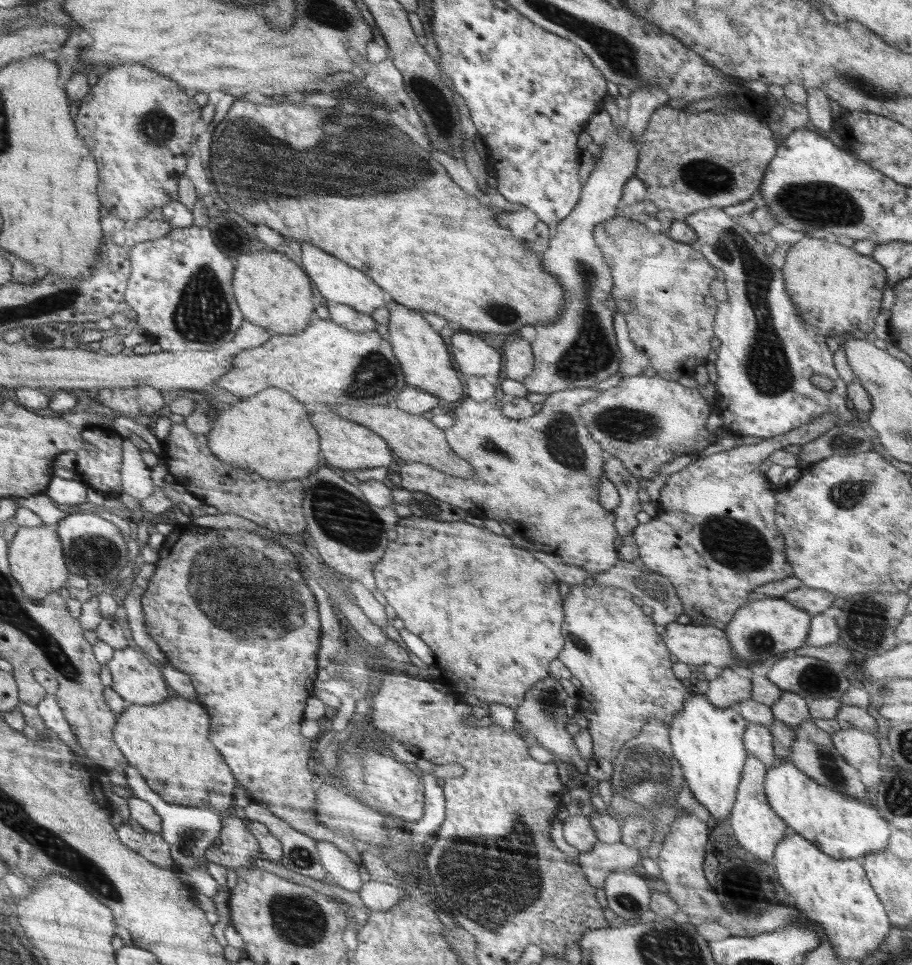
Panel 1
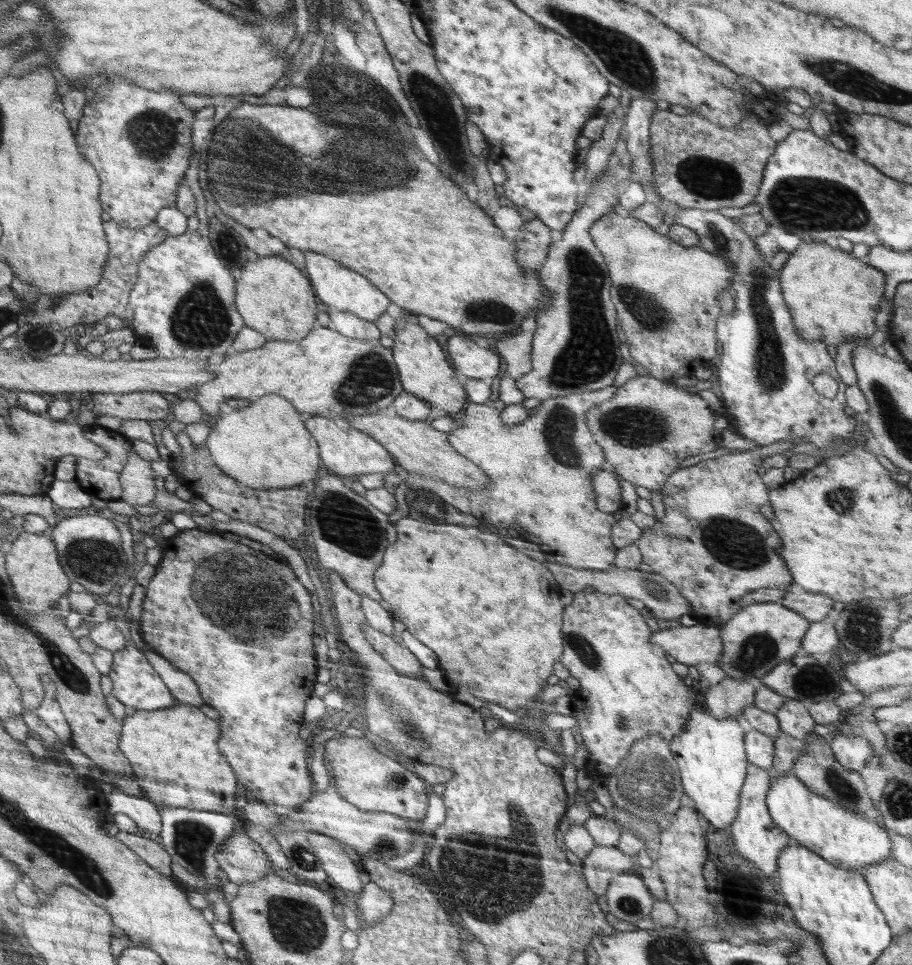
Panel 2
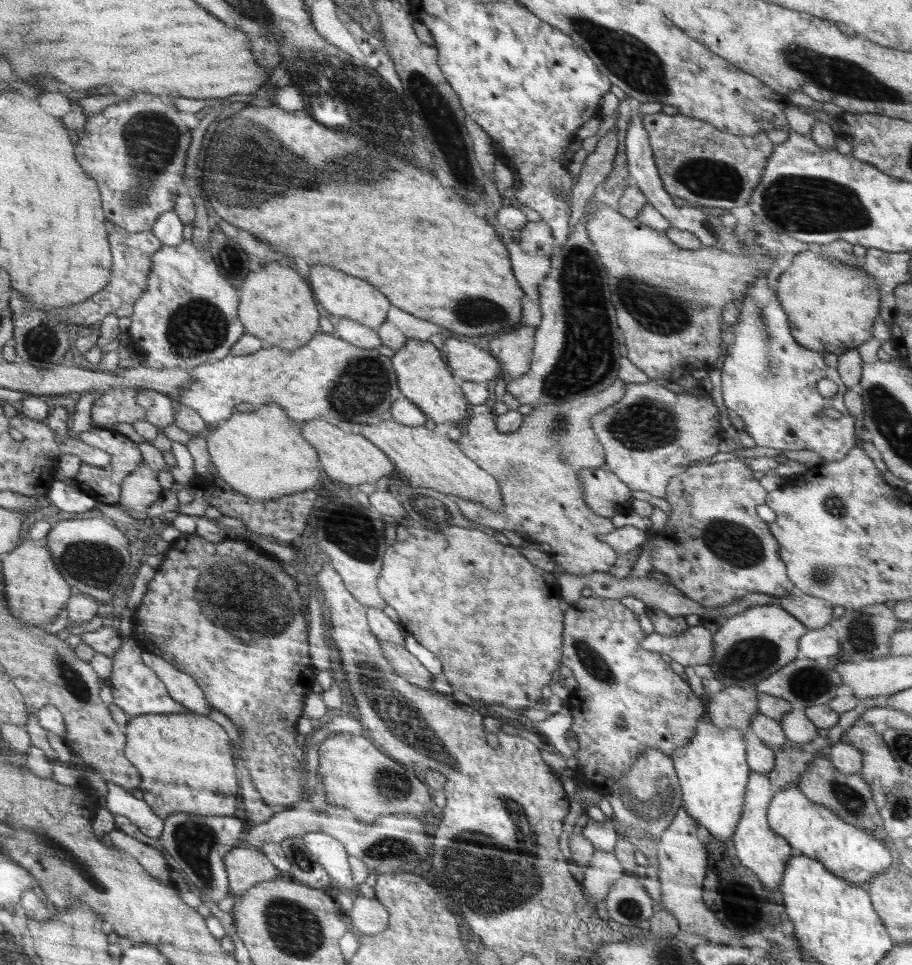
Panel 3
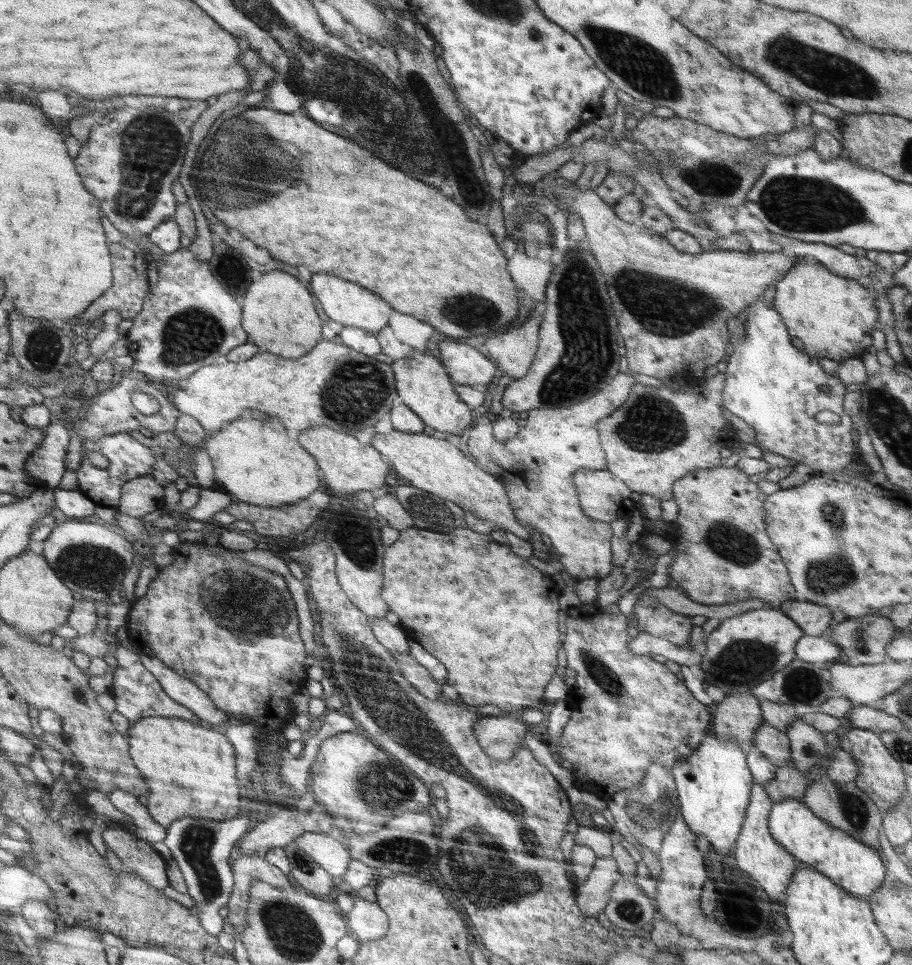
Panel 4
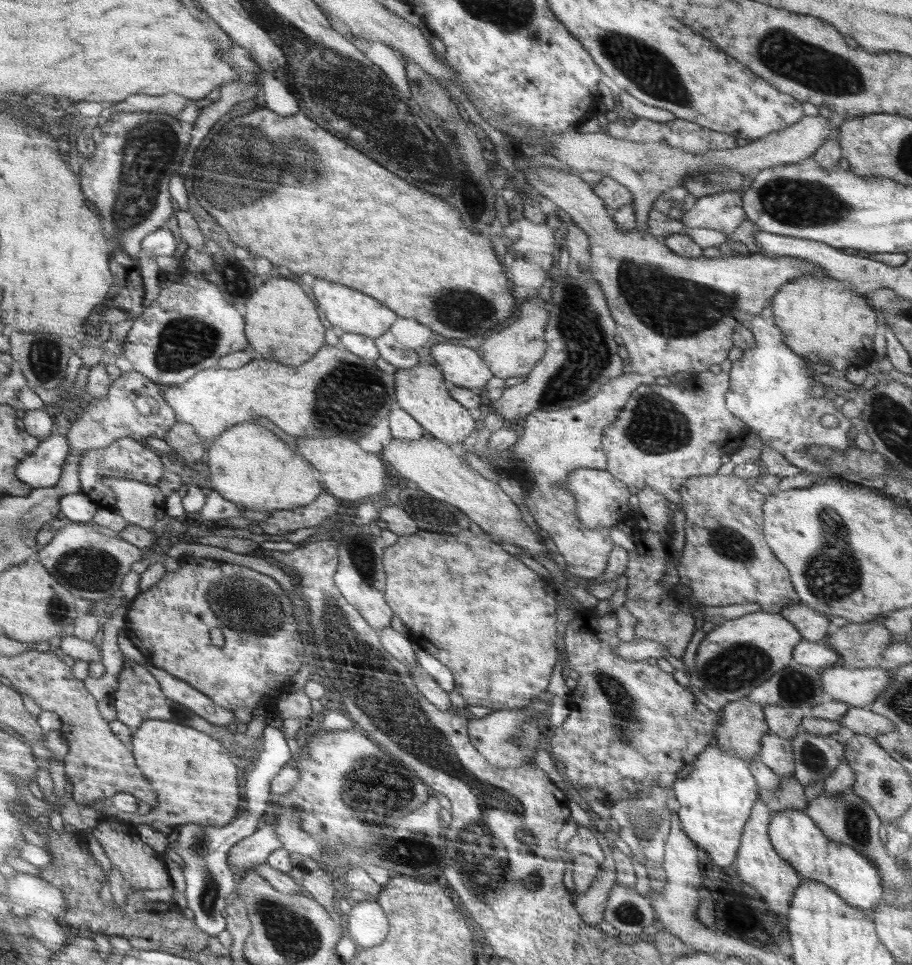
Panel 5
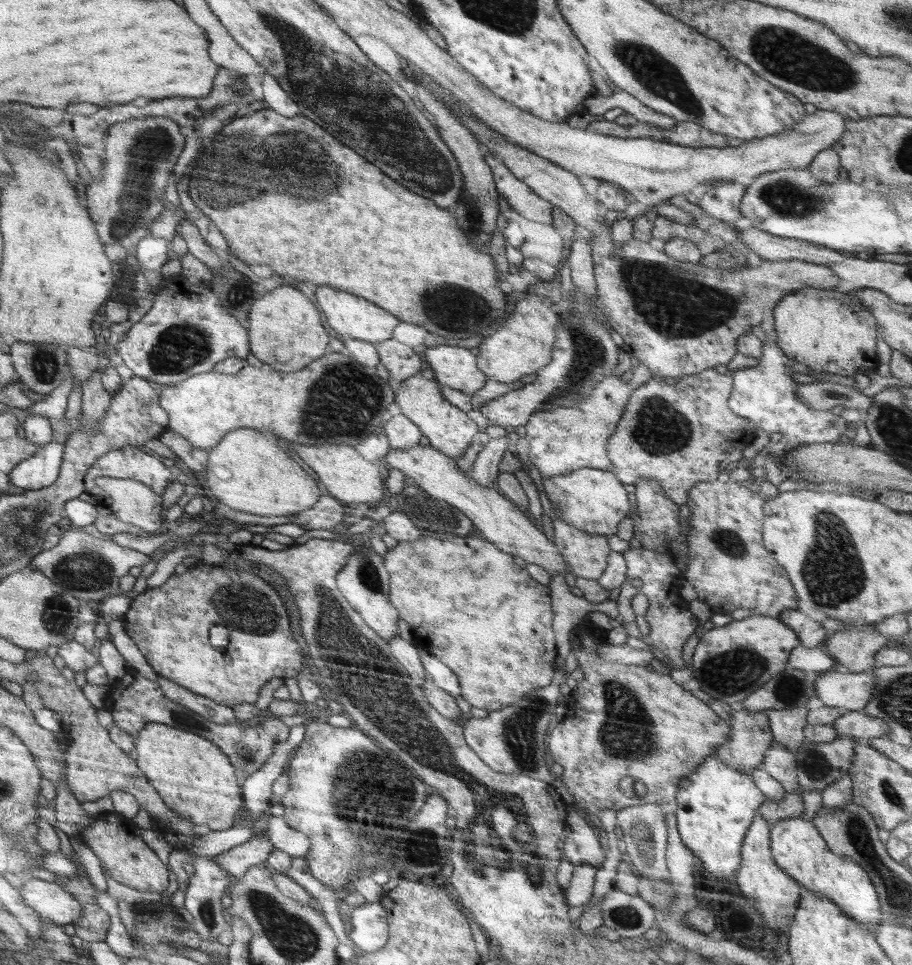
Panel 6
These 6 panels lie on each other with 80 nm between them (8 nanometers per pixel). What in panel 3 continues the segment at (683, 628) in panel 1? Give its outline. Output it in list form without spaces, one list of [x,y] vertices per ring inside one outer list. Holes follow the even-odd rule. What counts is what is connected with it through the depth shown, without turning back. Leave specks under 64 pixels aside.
[[[702,624],[691,626],[680,636],[652,633],[640,642],[644,650],[660,652],[682,666],[707,664],[713,655],[713,637]]]

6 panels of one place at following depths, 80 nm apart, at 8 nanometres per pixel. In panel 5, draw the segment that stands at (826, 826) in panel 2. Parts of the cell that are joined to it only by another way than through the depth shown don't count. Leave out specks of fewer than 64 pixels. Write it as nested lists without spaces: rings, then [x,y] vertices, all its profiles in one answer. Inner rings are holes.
[[[796,809],[773,814],[769,827],[769,838],[774,838],[774,846],[782,850],[782,858],[789,859],[801,879],[826,884],[850,906],[873,916],[875,908],[882,902],[883,891],[877,866],[869,858],[847,844],[832,842],[810,816]]]

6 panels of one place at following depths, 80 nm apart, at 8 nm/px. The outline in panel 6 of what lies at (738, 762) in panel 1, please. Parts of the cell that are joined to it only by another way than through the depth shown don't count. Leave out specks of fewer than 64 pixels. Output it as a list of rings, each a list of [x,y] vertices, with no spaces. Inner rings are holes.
[[[717,755],[706,757],[705,762],[698,766],[696,773],[682,781],[675,801],[678,803],[678,810],[676,810],[675,816],[680,838],[692,851],[692,854],[702,860],[704,870],[710,872],[717,879],[726,879],[735,875],[739,866],[741,866],[741,848],[746,831],[752,824],[754,814],[760,811],[760,807],[765,802],[765,794],[758,790],[751,774],[728,767],[728,764]]]

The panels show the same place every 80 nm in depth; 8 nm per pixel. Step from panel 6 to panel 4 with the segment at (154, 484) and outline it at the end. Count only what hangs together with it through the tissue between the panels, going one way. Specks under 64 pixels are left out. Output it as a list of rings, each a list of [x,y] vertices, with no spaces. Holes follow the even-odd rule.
[[[129,433],[108,434],[99,441],[84,440],[82,449],[99,452],[109,462],[108,466],[102,469],[97,468],[88,460],[83,460],[76,470],[79,490],[93,499],[97,506],[116,508],[121,495],[121,486],[128,480],[151,473],[152,466],[156,464],[154,451],[136,441]]]

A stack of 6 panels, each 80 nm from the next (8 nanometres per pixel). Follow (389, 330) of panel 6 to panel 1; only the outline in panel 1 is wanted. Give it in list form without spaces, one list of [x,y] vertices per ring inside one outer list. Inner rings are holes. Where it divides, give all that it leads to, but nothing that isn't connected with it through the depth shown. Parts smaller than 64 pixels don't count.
[[[302,242],[300,245],[302,266],[309,272],[310,279],[317,284],[321,301],[347,304],[366,315],[372,315],[375,310],[387,306],[388,295],[386,296],[386,292],[365,272],[357,270],[344,260],[338,259],[336,255],[330,255],[329,252],[322,251],[321,247],[309,242]]]

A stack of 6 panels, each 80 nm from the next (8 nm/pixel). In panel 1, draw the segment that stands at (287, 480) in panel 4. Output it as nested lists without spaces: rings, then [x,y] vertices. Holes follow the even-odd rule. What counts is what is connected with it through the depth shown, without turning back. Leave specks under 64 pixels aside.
[[[270,387],[223,410],[209,430],[208,447],[222,462],[248,468],[260,478],[283,482],[308,476],[316,468],[318,430],[311,421],[316,405],[302,404],[290,392]]]

